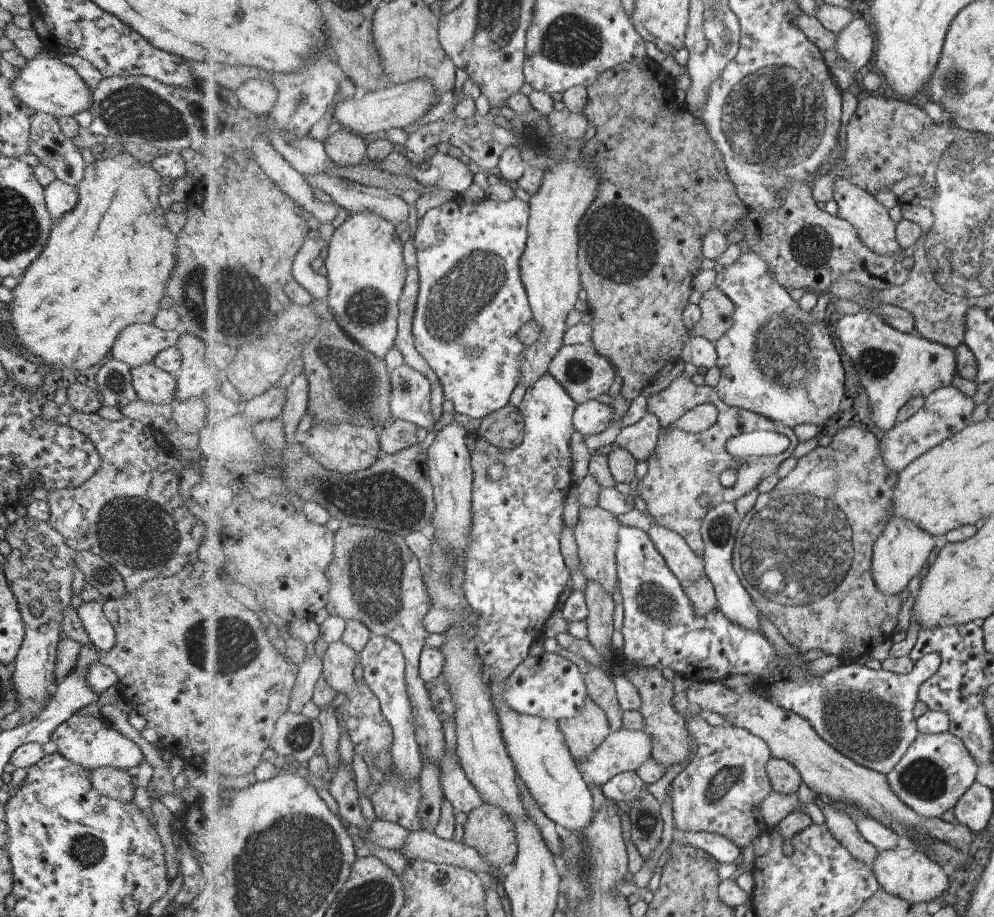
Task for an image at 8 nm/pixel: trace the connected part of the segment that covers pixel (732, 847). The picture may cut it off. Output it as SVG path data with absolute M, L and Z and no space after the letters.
M683 833L683 836L675 838L673 842L703 849L720 863L735 862L741 856L741 848L735 841L717 833Z

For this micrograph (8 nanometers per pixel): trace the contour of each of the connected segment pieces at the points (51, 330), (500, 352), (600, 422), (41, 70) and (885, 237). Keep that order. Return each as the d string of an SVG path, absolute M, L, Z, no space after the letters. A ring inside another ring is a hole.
M125 150L113 158L102 157L97 154L93 163L85 164L84 173L81 180L76 184L78 194L75 208L71 212L66 212L51 227L45 246L39 256L31 261L25 272L19 278L19 283L12 292L12 301L6 308L11 313L11 328L15 330L8 334L13 341L18 341L21 348L27 352L38 356L44 364L49 364L55 370L61 371L65 366L71 366L77 375L90 374L105 358L109 357L109 352L113 346L118 332L133 323L151 323L155 313L159 310L159 300L165 295L165 284L169 280L169 274L173 272L176 265L177 249L175 239L177 235L169 232L163 220L164 212L159 207L157 196L161 193L161 177L149 164L138 161L131 157Z
M456 196L450 201L445 201L438 207L427 210L423 217L418 220L413 244L417 250L417 266L421 273L420 293L414 318L414 343L417 350L431 365L431 368L434 368L435 372L439 375L446 398L454 403L454 411L460 414L484 419L486 416L501 410L503 407L507 407L513 390L517 388L517 384L522 382L524 378L524 352L527 345L519 338L518 332L526 322L533 320L534 313L530 305L526 284L522 279L520 264L530 238L529 223L531 215L532 208L530 203L519 200L516 197L509 202L495 202L495 200L485 198L476 204L471 204ZM471 351L476 354L475 357L470 356Z
M596 399L581 403L578 405L578 410L574 412L574 427L584 437L605 432L611 420L613 420L611 405L605 405Z
M44 49L18 70L12 82L12 91L31 112L47 113L56 118L71 117L76 112L88 110L91 104L92 92L71 65L65 65L58 57L49 57Z
M841 173L833 178L832 199L838 204L837 214L845 220L848 220L855 226L863 239L863 242L874 253L885 255L894 255L901 250L897 236L897 223L890 215L890 210L885 208L877 198L869 191L862 189L859 185L853 184L847 180Z

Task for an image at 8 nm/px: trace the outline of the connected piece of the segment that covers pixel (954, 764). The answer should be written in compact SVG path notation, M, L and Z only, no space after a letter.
M950 730L937 734L920 734L901 762L888 774L891 788L901 800L921 816L935 818L949 810L973 787L977 780L978 761L967 748L966 741Z

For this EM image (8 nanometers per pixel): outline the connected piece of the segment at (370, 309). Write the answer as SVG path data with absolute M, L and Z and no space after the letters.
M365 209L349 215L334 230L325 260L330 284L326 302L331 318L351 340L380 359L396 346L398 339L400 302L408 277L403 243L394 222Z

